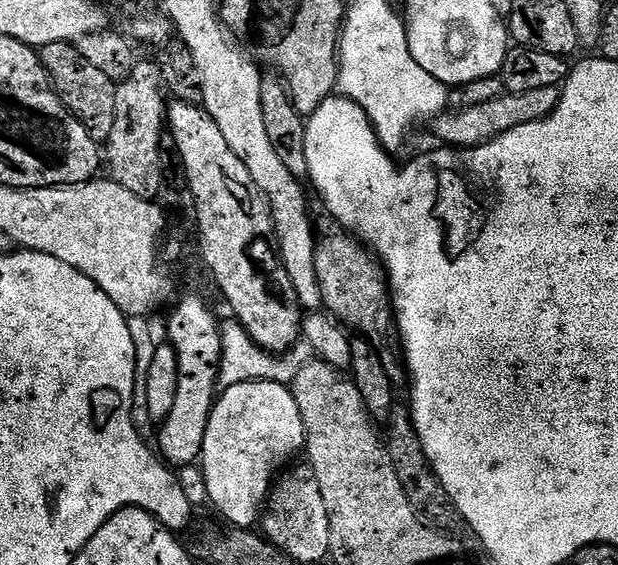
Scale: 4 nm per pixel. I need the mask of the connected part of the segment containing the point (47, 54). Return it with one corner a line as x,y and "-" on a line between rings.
69,41
49,43
38,50
38,55
47,72
47,78
51,81
51,87
55,90
55,94
61,99
61,103
64,107
87,128
89,135
95,142
106,143
109,139
109,135
113,135
116,82
111,81
109,75
105,75
105,71
101,71
98,67
92,67
91,64
85,60
85,55
81,55
78,44

